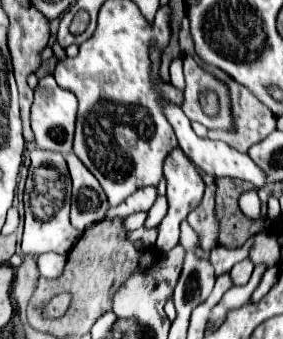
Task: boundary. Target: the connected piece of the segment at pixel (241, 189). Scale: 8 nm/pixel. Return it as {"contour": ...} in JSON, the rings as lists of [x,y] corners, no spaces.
{"contour":[[[223,177],[223,179],[215,179],[217,183],[217,197],[215,197],[215,215],[217,215],[217,221],[219,221],[219,245],[221,247],[227,247],[227,249],[235,249],[239,245],[243,245],[251,235],[259,233],[265,229],[265,221],[251,221],[247,219],[241,209],[239,209],[239,195],[245,193],[245,191],[251,191],[251,189],[257,189],[253,187],[251,183],[243,183],[243,181],[233,181],[229,177]]]}

